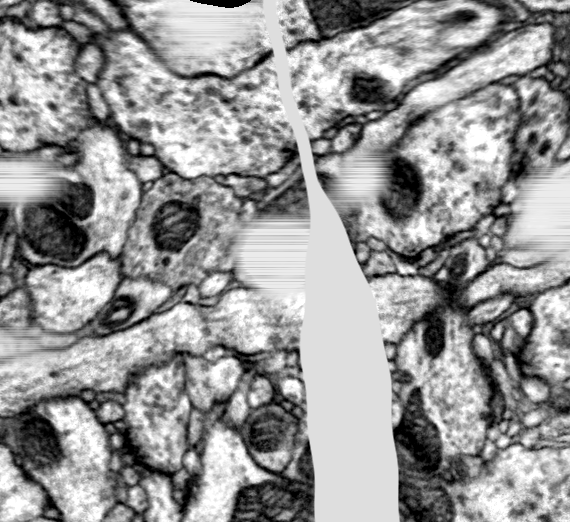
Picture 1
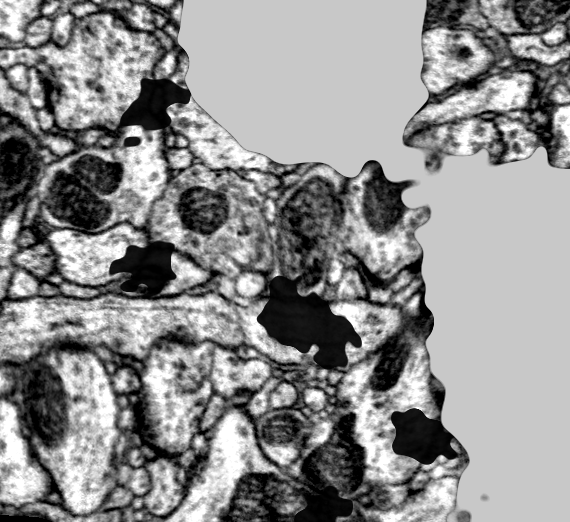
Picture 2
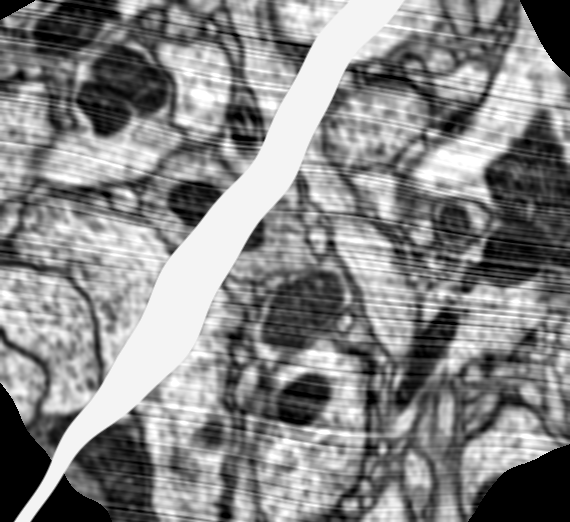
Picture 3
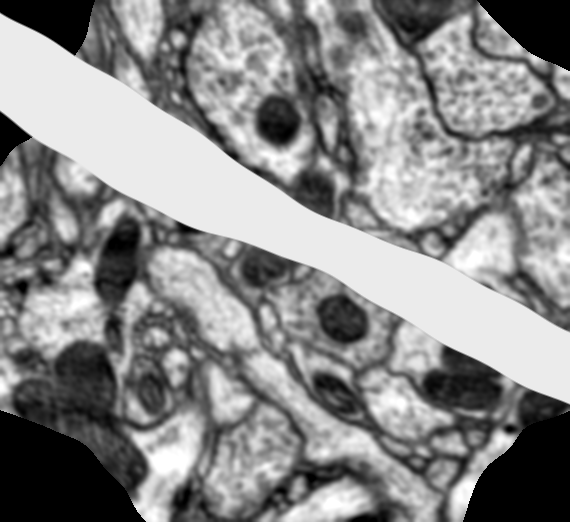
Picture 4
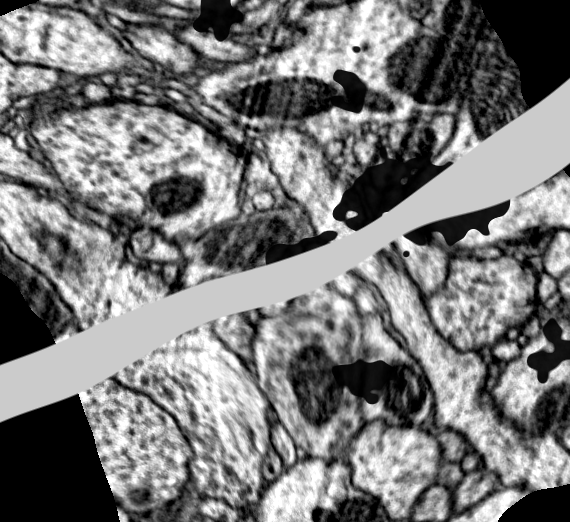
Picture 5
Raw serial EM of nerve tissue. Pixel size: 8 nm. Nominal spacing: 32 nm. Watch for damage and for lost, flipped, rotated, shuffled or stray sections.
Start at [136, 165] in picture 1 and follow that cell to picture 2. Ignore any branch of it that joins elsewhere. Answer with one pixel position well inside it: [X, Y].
[180, 159]

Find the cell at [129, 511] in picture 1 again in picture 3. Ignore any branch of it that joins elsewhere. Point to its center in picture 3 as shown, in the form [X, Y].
[446, 37]

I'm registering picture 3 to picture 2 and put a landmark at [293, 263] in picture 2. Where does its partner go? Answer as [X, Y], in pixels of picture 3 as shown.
[321, 284]

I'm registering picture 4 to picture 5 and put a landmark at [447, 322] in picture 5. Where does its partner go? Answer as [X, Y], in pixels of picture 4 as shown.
[278, 423]

